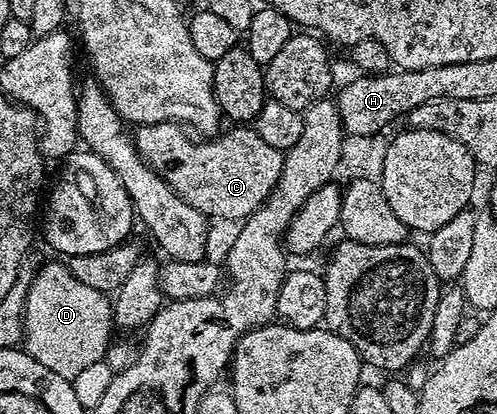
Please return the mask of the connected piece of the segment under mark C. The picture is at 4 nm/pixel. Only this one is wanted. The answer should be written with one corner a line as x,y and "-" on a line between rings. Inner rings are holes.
161,121
155,125
140,125
133,130
132,136
138,154
143,157
160,176
196,211
200,211
207,219
219,217
222,221
241,223
251,217
262,204
270,198
270,192
276,187
282,170
283,150
268,147
264,139
253,127
230,127
230,130
219,132
213,139
198,139
193,141
191,134
179,122

